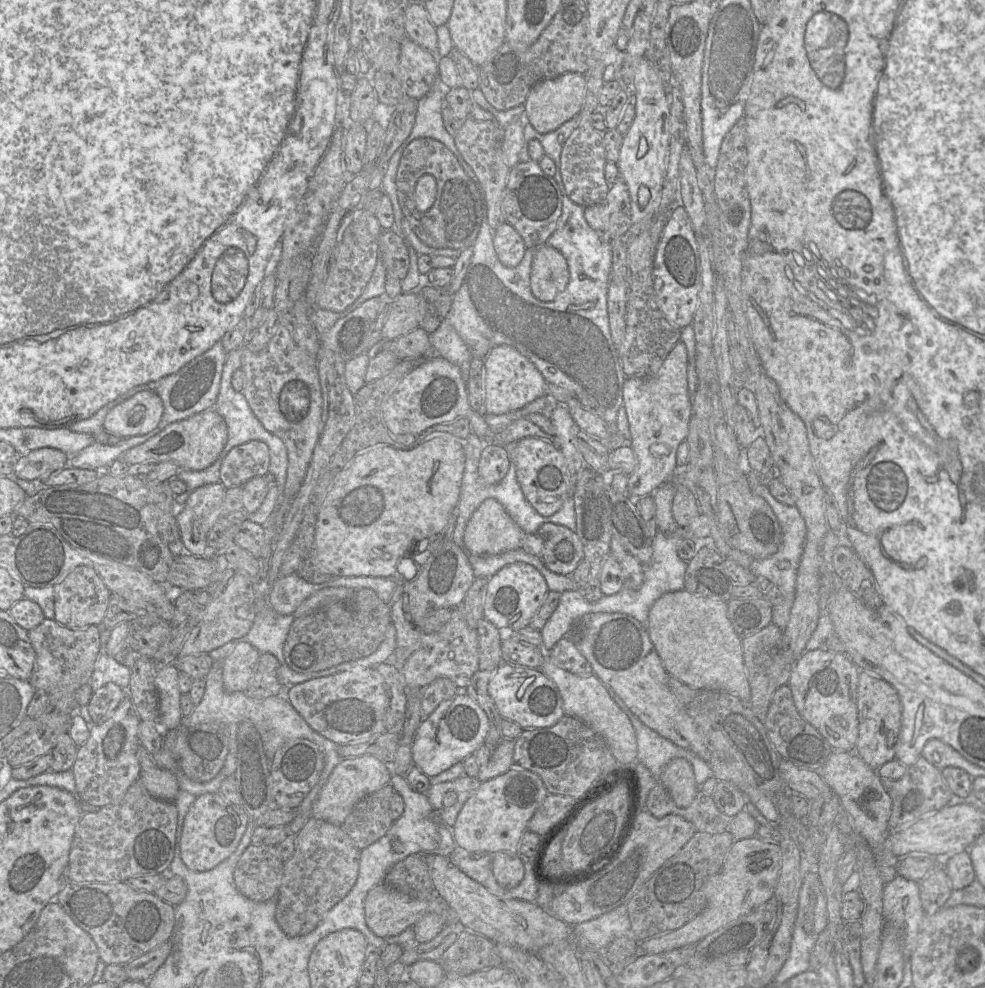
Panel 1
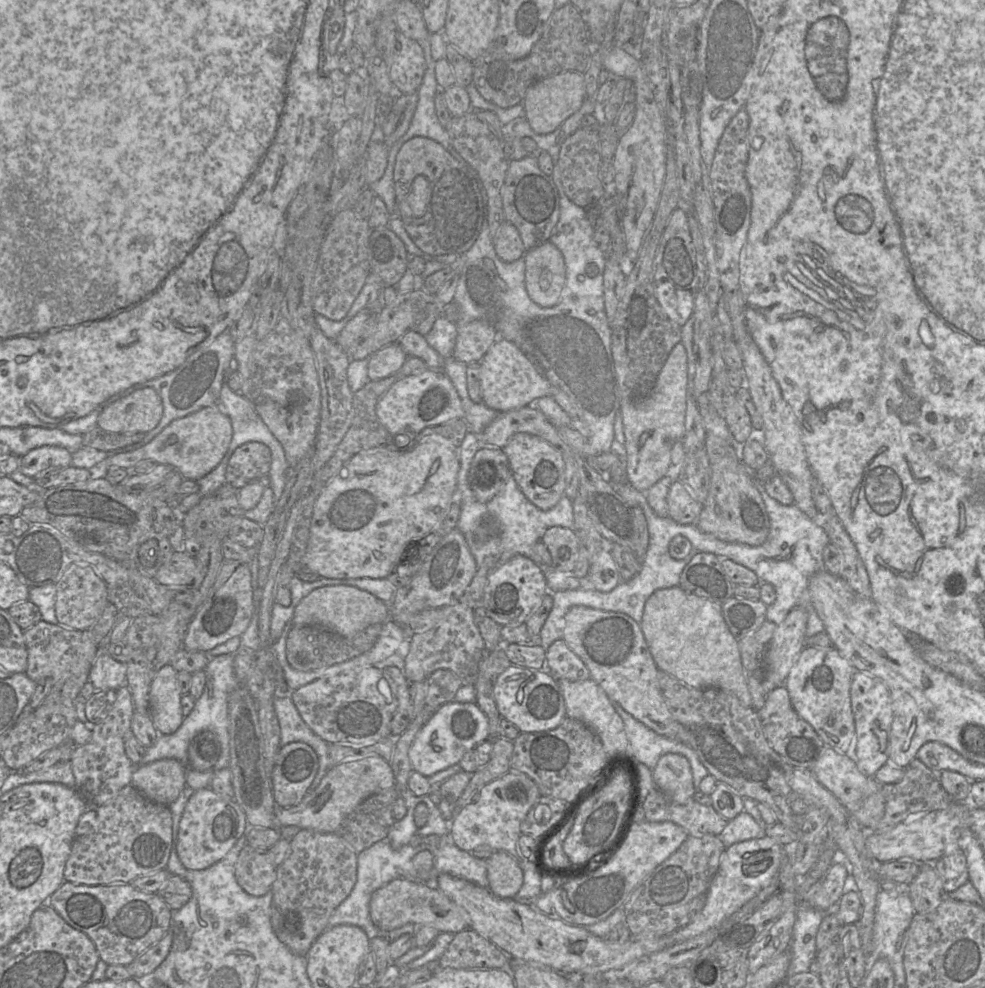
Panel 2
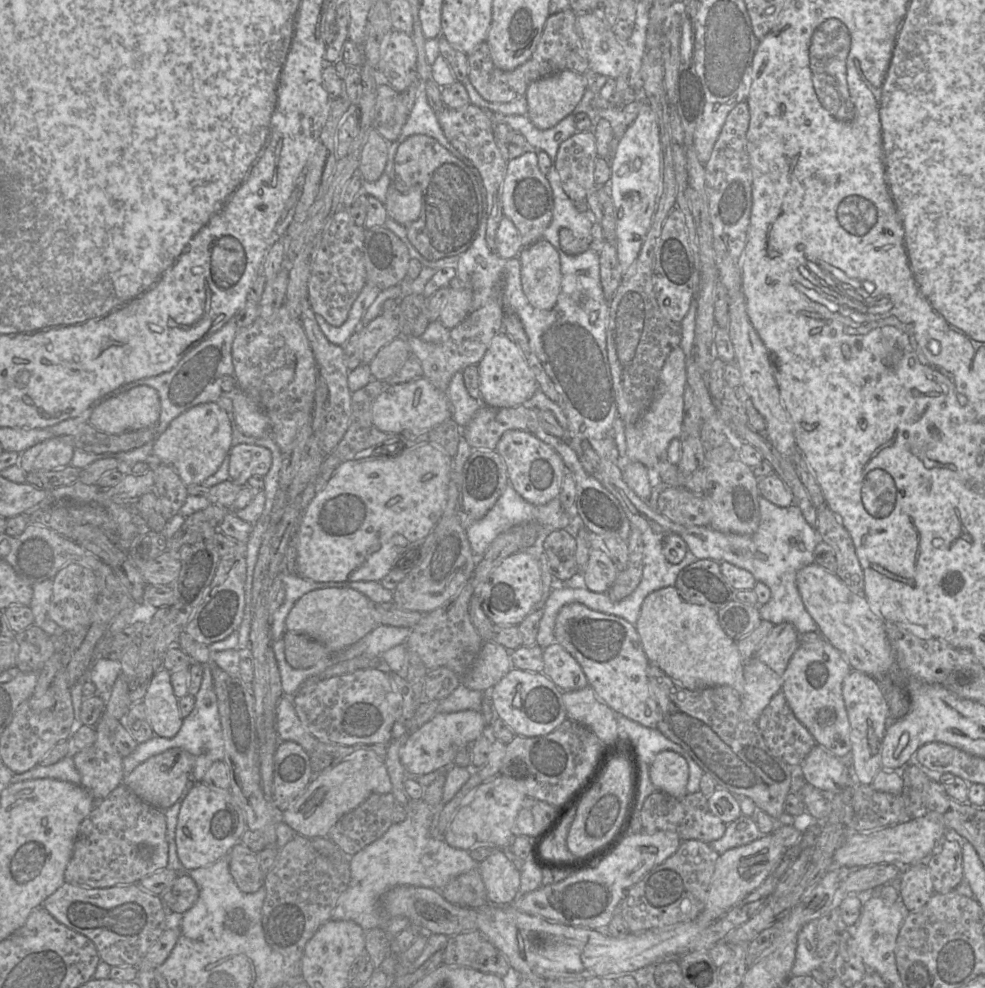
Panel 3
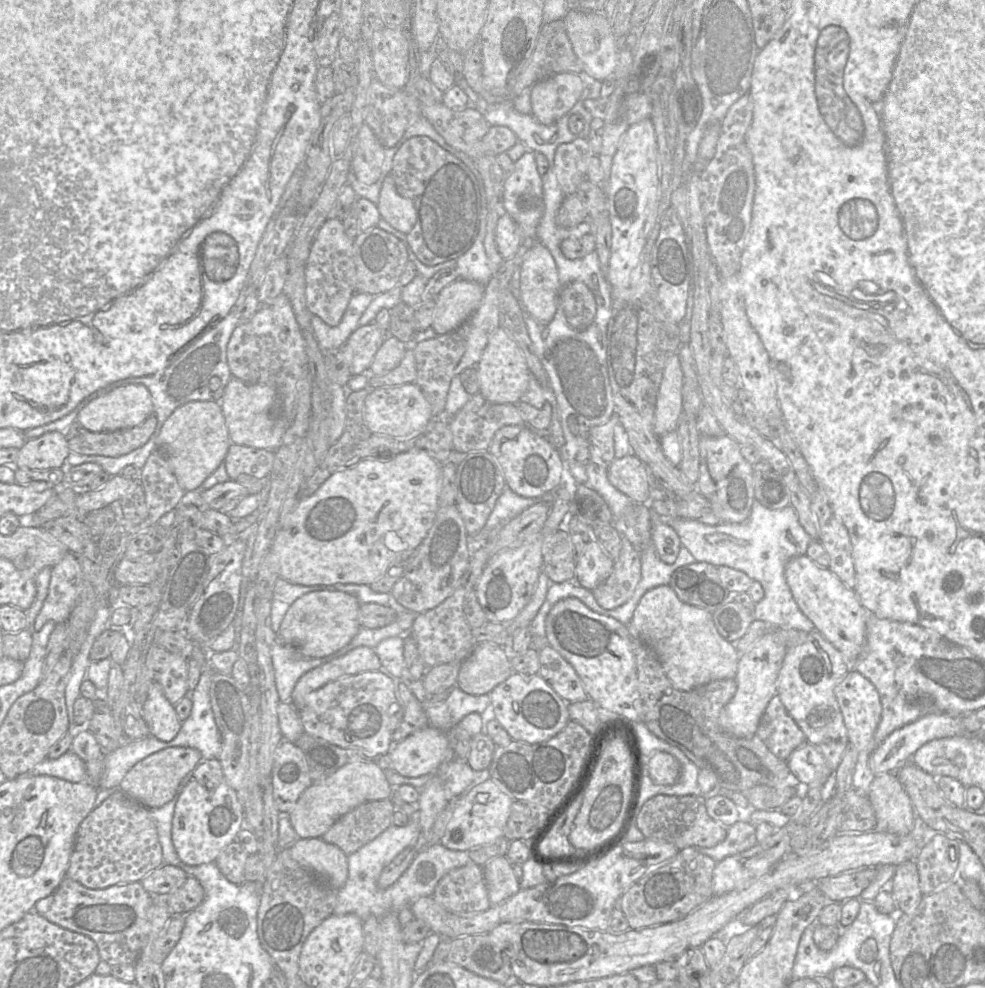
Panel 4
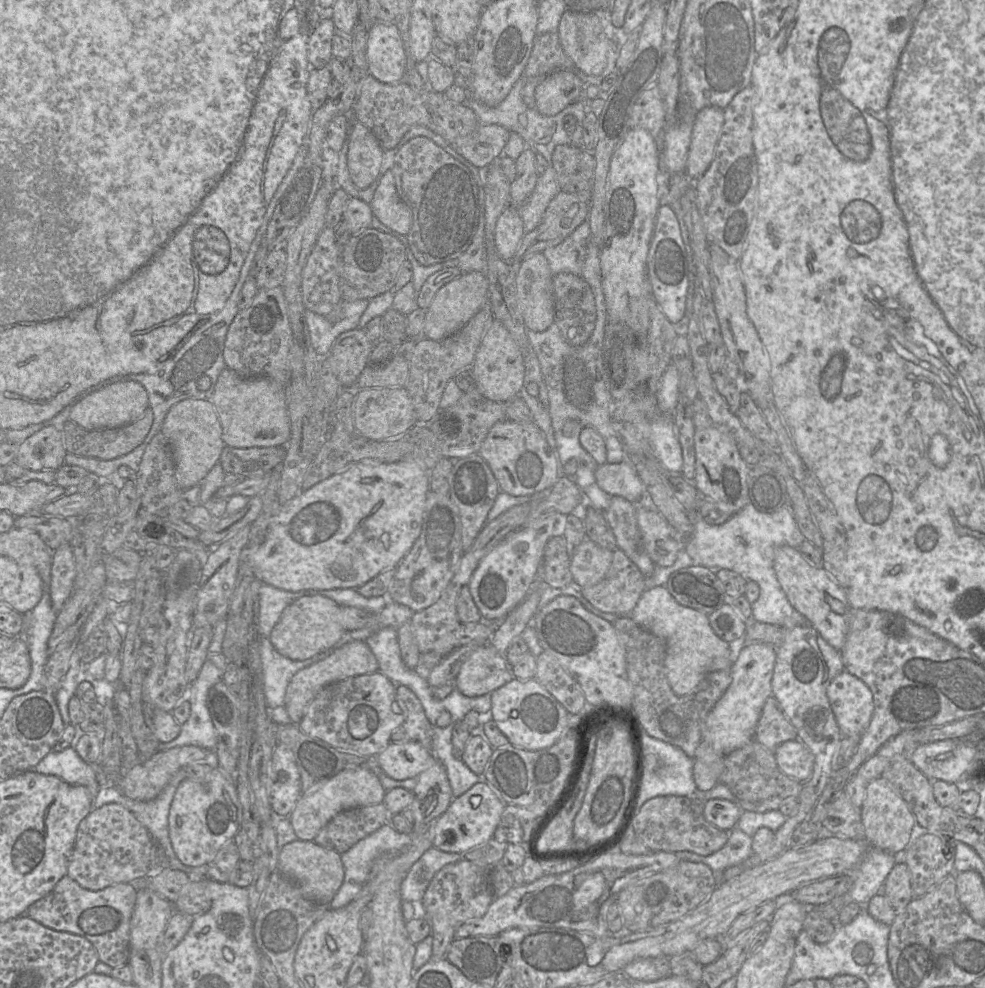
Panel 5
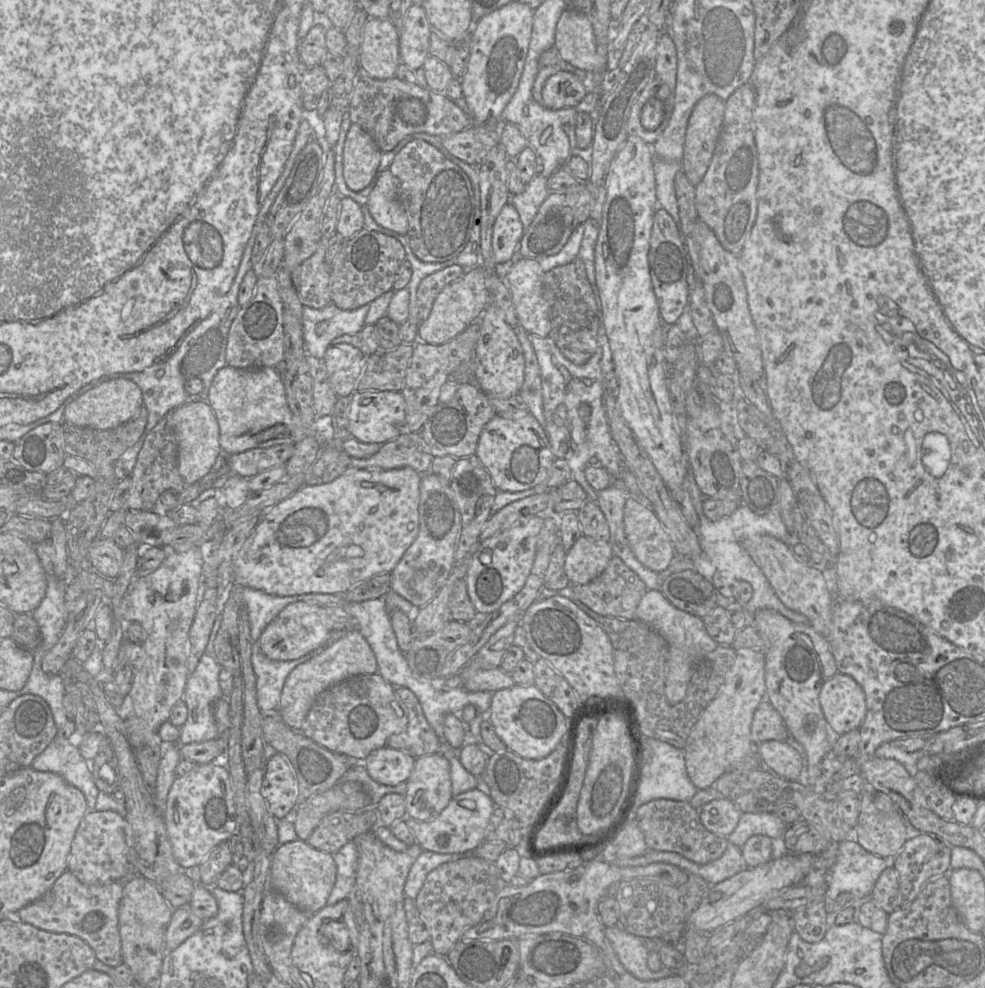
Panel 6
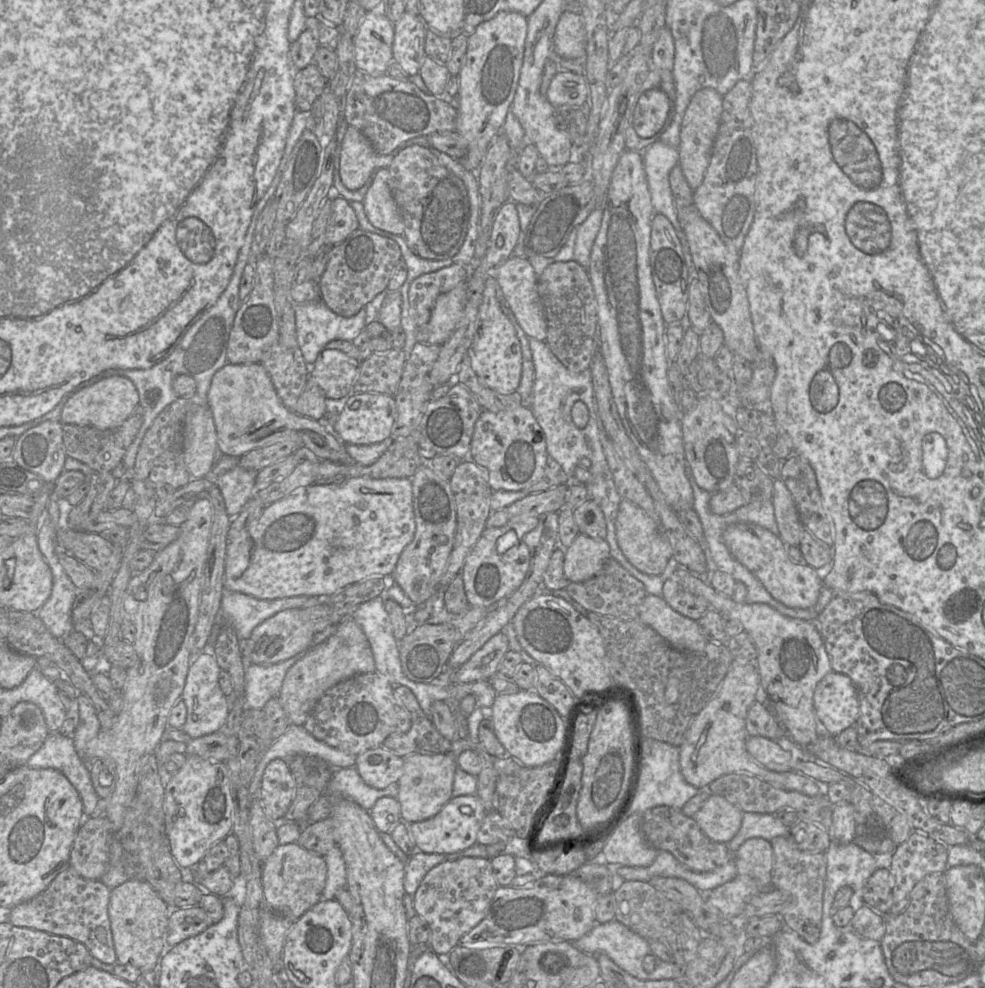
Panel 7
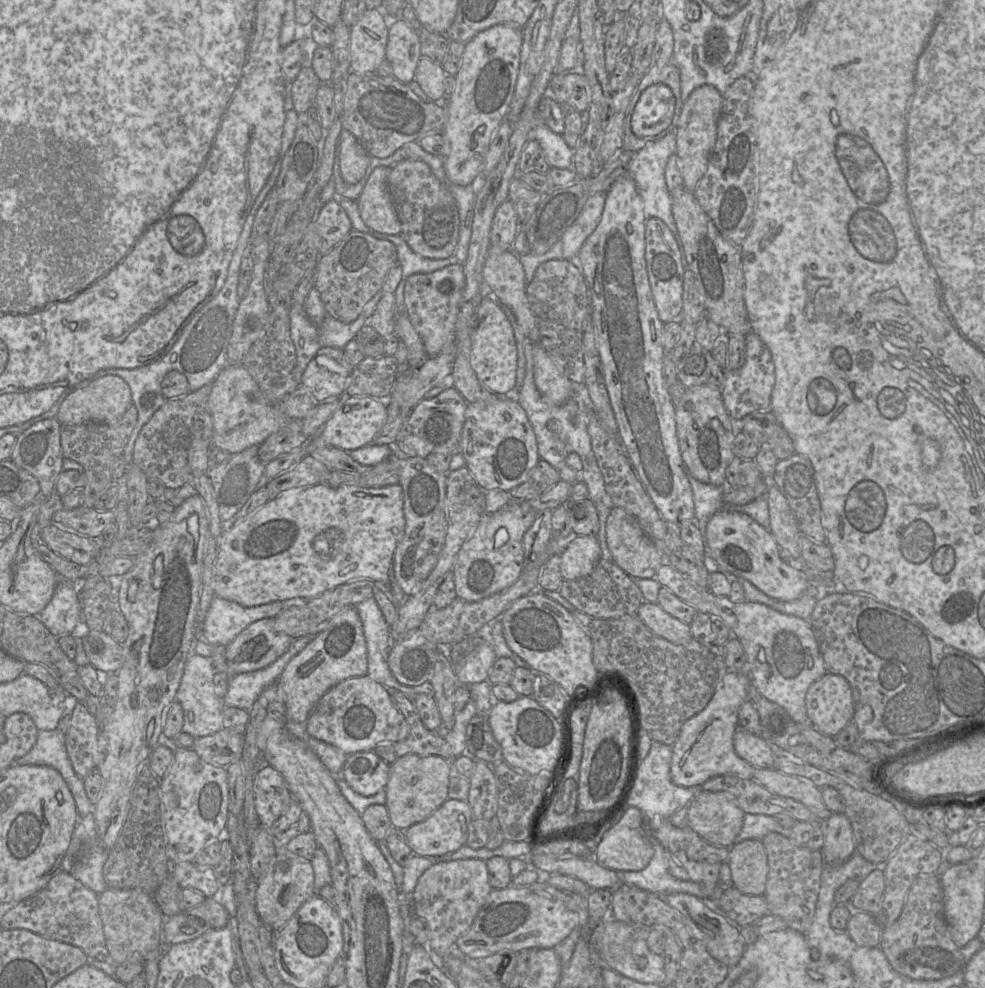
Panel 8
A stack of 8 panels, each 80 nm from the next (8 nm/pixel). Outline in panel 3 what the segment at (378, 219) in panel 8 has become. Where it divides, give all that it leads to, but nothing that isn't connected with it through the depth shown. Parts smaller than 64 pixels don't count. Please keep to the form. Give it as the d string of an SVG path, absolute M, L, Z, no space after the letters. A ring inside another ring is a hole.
M392 180L384 203L388 218L403 225L410 226L418 220L422 209L422 191L419 186L413 186L407 193L397 191Z

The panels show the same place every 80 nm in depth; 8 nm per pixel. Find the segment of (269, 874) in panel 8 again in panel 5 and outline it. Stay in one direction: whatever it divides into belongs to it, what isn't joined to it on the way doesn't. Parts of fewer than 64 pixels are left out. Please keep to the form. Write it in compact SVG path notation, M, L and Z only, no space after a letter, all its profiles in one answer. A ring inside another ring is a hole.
M299 839L280 848L277 869L294 882L307 899L321 905L330 905L345 877L341 854L314 841Z

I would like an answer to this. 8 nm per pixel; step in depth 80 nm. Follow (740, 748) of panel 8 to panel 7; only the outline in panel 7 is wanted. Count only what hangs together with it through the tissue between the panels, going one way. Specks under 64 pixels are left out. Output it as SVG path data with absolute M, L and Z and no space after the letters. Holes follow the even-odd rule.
M748 736L746 749L752 757L771 771L793 771L792 754L782 749L774 740L762 736Z

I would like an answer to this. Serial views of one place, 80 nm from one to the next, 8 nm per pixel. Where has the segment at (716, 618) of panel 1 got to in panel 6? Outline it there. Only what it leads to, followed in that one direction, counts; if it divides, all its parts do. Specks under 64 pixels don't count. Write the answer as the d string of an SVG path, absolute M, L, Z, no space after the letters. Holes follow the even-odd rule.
M647 590L636 609L635 619L642 621L659 633L669 645L665 696L669 704L681 702L687 694L694 666L719 645L707 633L703 620L676 608L661 590Z

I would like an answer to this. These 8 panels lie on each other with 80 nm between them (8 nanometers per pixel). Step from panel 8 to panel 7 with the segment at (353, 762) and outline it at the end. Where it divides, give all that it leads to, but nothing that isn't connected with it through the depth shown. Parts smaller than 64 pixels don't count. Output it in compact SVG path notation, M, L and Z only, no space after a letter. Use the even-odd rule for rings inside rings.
M380 746L356 756L355 768L363 781L382 790L397 784L404 770L404 758Z

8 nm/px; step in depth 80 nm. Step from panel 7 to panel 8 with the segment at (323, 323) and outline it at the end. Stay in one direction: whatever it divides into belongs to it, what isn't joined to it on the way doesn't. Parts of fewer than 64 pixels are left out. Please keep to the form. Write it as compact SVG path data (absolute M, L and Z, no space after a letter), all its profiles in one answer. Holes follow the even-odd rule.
M303 305L292 306L289 312L290 336L295 346L299 368L305 371L311 359L319 349L333 347L343 349L355 338L365 324L361 313L350 323L341 322L326 314L320 326L315 326L307 317Z

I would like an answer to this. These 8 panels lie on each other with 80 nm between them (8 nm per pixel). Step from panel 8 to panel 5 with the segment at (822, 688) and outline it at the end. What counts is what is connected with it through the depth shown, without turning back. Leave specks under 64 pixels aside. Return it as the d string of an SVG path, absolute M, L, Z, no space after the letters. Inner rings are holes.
M844 670L831 681L826 693L842 736L861 736L874 711L869 687Z

